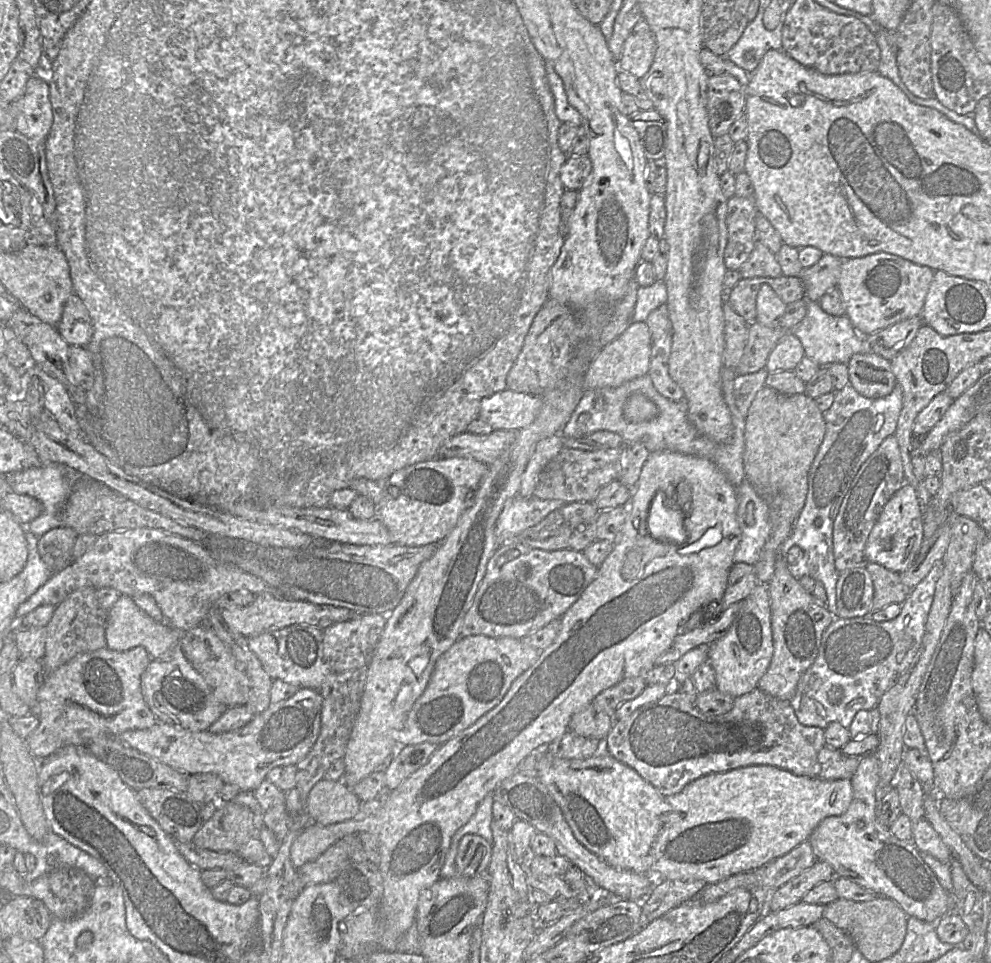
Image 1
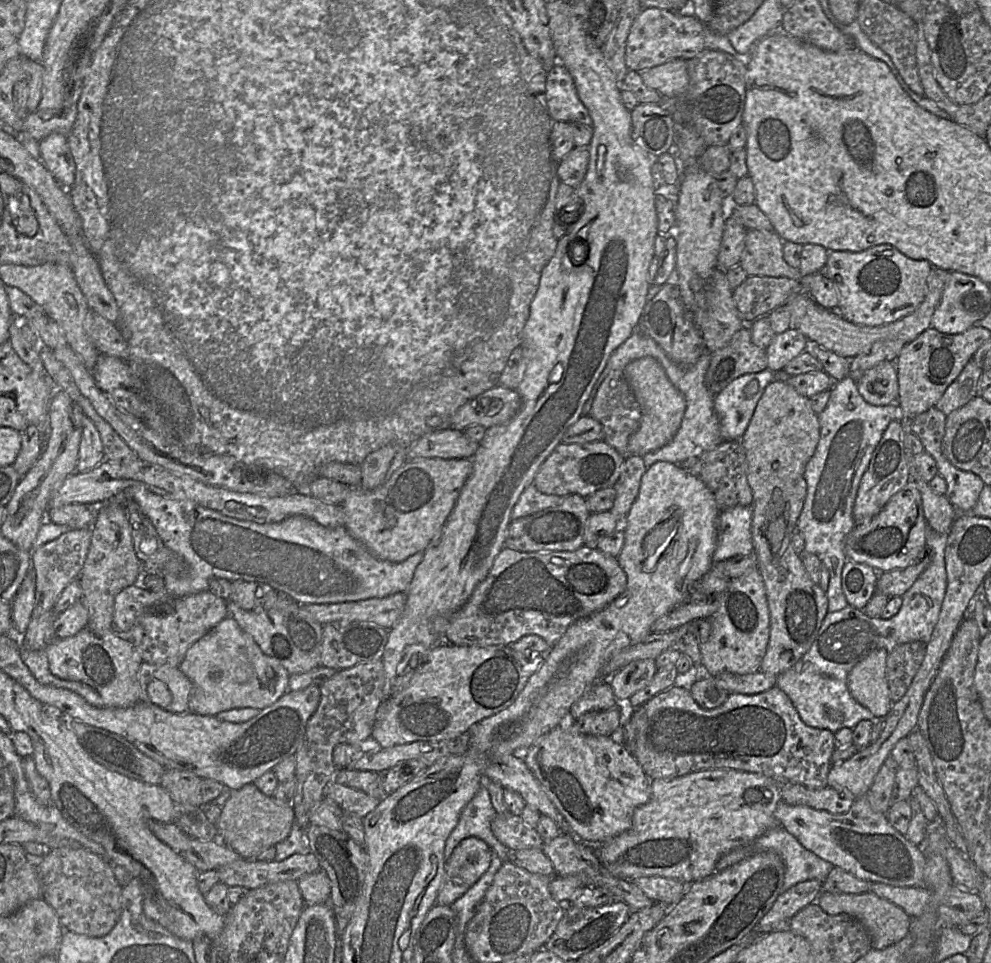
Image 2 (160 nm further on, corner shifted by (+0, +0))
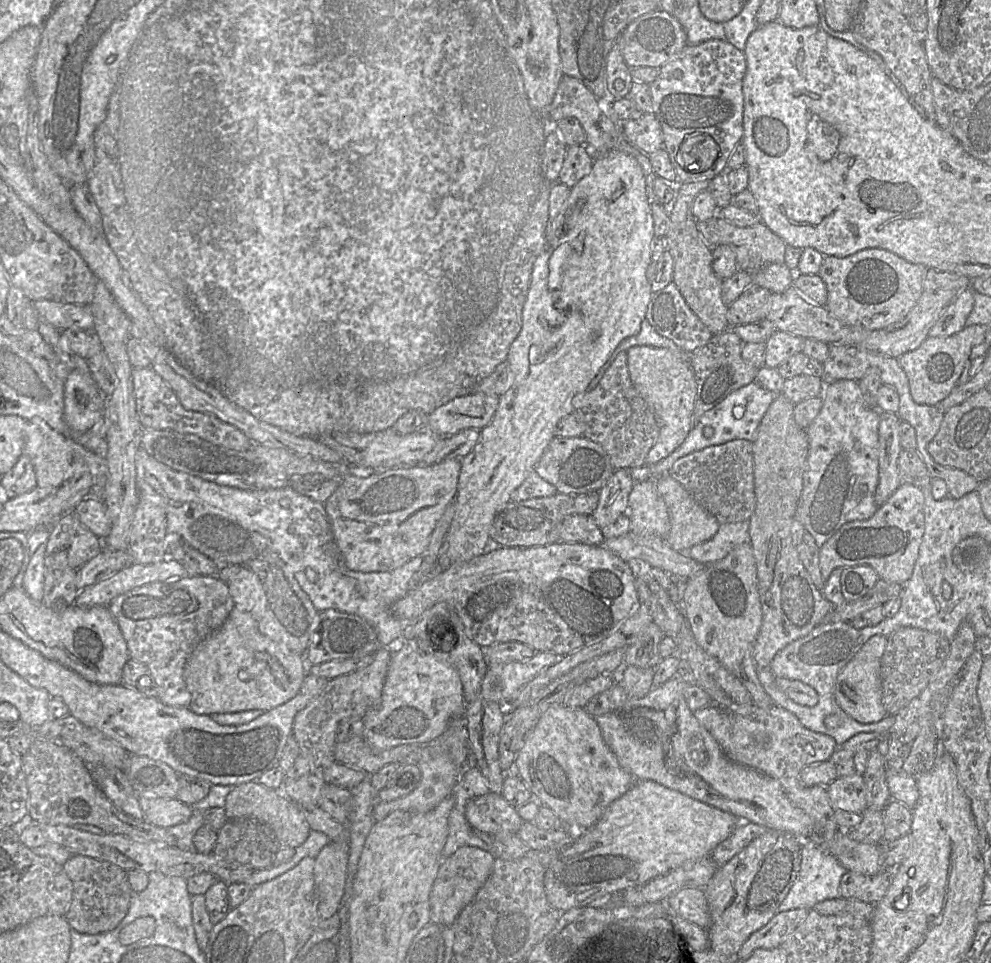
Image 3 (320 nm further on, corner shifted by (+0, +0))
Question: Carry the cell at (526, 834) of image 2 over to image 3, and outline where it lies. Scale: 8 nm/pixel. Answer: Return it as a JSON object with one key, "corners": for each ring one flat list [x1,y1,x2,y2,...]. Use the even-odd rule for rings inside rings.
{"corners":[[494,792,470,799,466,804,465,817,475,831,489,836,517,834,524,822,517,808]]}

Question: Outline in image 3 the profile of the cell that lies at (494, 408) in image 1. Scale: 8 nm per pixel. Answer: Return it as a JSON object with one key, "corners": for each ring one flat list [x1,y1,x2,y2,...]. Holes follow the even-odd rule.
{"corners":[[481,392,457,397,430,413,424,426,429,427,438,438,450,437,465,429,481,430,492,421,498,408,499,397,489,396]]}

